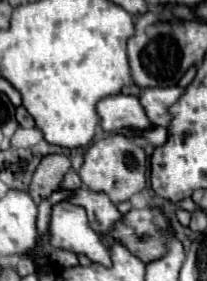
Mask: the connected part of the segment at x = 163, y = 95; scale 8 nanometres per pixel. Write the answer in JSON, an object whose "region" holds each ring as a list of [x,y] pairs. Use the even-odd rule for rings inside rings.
{"region":[[[166,86],[166,88],[150,88],[142,90],[140,102],[146,110],[146,116],[154,126],[168,126],[170,124],[170,114],[168,108],[182,96],[182,88],[178,86]]]}

